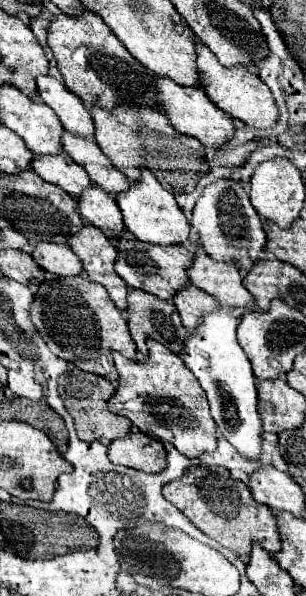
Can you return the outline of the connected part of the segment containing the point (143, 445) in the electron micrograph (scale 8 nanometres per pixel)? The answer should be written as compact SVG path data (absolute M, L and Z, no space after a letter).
M131 429L123 439L111 441L109 459L115 465L139 469L145 473L161 473L167 467L167 451L161 441Z

